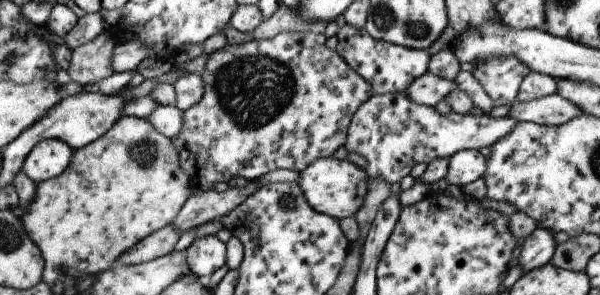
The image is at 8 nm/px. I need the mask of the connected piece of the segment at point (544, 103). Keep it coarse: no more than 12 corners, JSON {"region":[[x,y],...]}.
{"region":[[555,92],[524,103],[507,117],[556,127],[581,113]]}

